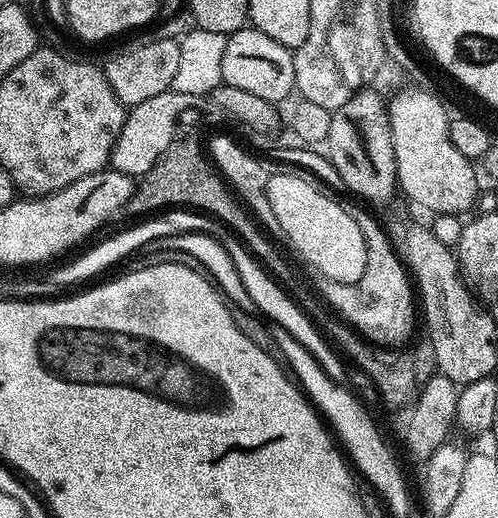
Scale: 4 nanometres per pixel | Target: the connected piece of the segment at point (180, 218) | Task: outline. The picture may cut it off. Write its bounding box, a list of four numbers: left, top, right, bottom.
[51,208,222,287]

